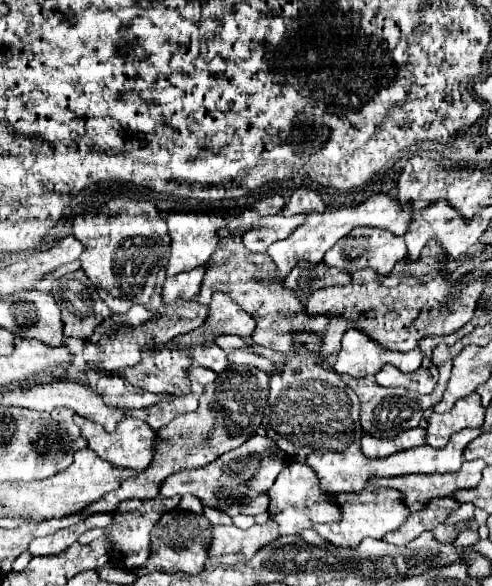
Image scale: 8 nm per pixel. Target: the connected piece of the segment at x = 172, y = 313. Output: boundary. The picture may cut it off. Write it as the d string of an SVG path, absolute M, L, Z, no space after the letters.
M193 300L191 302L177 302L173 306L167 306L167 310L159 318L155 318L155 320L151 320L151 322L139 326L139 328L123 328L117 334L103 336L97 346L87 342L85 350L83 350L83 360L91 370L99 370L99 372L107 372L107 374L119 372L127 366L135 366L141 360L141 350L169 344L177 334L187 334L187 332L195 330L197 326L201 326L201 322L205 322L207 310L209 310L207 306L201 306Z

